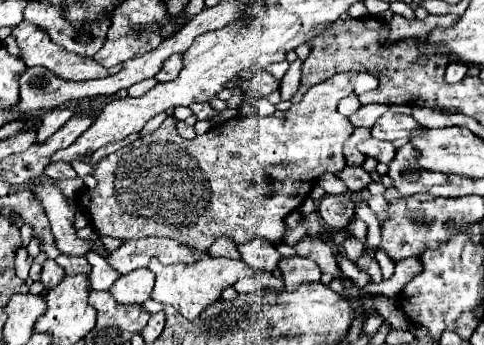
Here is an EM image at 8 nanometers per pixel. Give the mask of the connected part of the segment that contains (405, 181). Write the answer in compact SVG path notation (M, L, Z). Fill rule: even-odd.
M406 144L396 150L394 160L388 166L388 176L394 180L394 186L402 196L412 196L418 192L430 190L434 184L444 184L446 174L426 170L418 164L418 152L412 144Z

